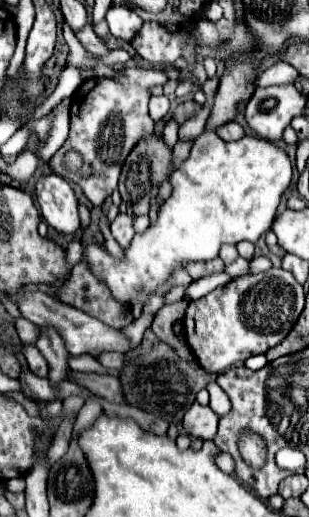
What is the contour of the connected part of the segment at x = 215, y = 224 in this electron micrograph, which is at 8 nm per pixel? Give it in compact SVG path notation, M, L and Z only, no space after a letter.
M206 129L206 131L200 135L200 139L194 141L194 147L192 147L192 151L190 151L190 157L170 175L172 195L170 195L170 197L166 199L166 203L160 207L160 215L158 215L156 223L154 223L152 227L148 227L144 233L136 233L136 235L134 235L130 247L124 249L124 257L114 257L114 255L110 255L110 253L106 251L106 247L96 245L96 243L88 243L88 245L84 247L84 253L82 253L82 261L90 267L90 271L92 271L102 283L106 283L106 287L110 289L110 293L114 295L116 301L120 301L122 305L128 305L128 307L136 305L138 301L140 301L142 305L146 305L146 303L148 303L148 297L150 297L160 285L164 285L164 283L172 277L172 273L174 273L176 269L186 267L186 265L192 263L192 261L212 261L212 259L218 257L220 247L222 247L224 243L232 243L232 245L236 245L236 243L240 243L240 241L252 241L252 243L254 243L254 241L260 239L260 235L264 235L264 233L270 229L270 225L272 225L272 221L274 221L274 215L276 215L276 209L278 209L278 203L280 203L280 197L282 197L282 193L288 189L288 185L290 185L290 181L292 181L292 165L290 165L290 159L286 159L286 157L288 157L288 155L286 155L282 149L278 149L274 143L264 141L264 139L260 139L260 137L244 137L244 139L240 139L240 141L222 141L212 129Z

